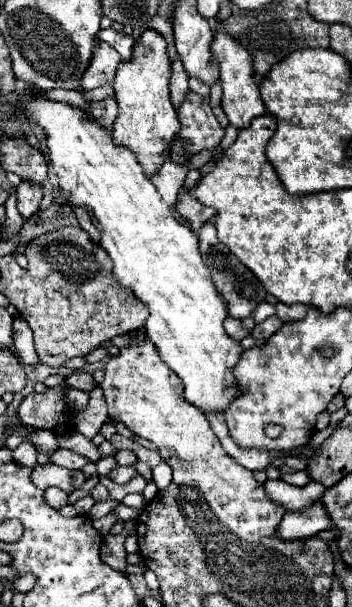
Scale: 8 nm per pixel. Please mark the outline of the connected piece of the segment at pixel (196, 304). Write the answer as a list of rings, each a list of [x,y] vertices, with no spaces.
[[[26,92],[16,104],[16,116],[26,116],[44,130],[48,160],[58,178],[60,194],[68,206],[80,206],[92,216],[102,234],[100,246],[114,262],[114,280],[132,290],[150,310],[144,326],[146,334],[162,360],[182,378],[186,400],[202,412],[224,412],[238,394],[232,368],[242,348],[222,326],[228,316],[226,304],[202,262],[196,234],[180,226],[148,176],[144,176],[134,152],[114,144],[110,130],[90,120],[84,110]]]

